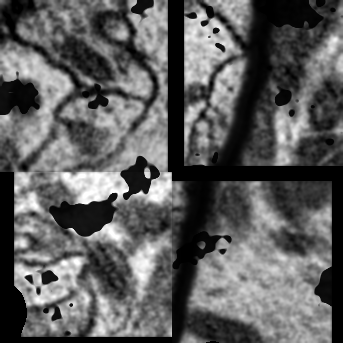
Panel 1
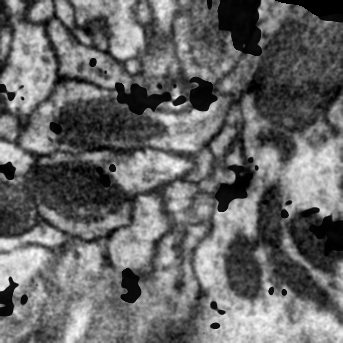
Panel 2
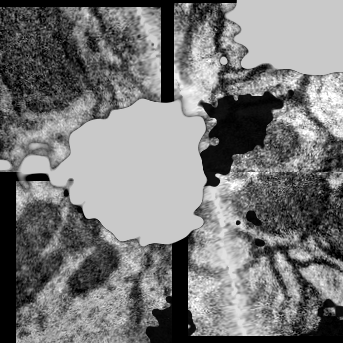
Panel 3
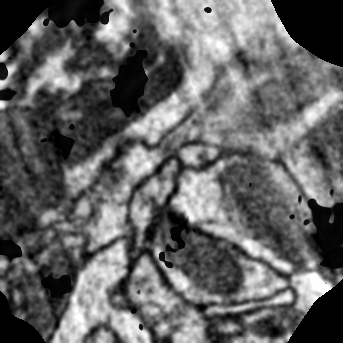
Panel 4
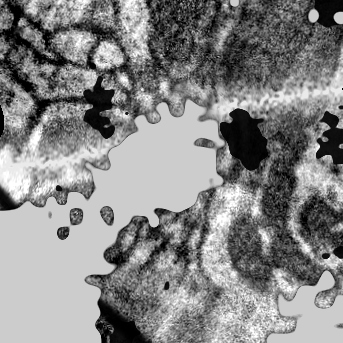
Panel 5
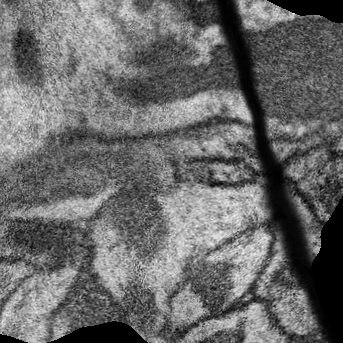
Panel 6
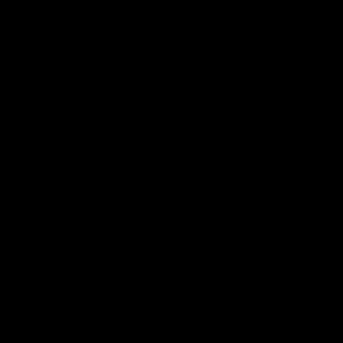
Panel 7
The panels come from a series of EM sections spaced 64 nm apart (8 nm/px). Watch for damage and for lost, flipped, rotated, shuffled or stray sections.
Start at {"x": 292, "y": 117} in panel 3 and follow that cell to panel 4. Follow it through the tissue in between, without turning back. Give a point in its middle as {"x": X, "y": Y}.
{"x": 211, "y": 272}

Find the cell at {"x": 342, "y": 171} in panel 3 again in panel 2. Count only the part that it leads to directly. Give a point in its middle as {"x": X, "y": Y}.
{"x": 8, "y": 156}

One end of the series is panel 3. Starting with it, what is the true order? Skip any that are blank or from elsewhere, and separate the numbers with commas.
3, 2, 5, 4, 6, 1

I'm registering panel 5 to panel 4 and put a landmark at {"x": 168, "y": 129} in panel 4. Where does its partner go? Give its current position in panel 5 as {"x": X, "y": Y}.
{"x": 206, "y": 201}

